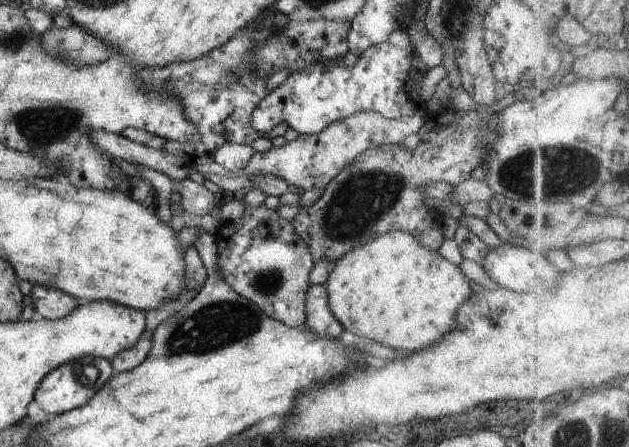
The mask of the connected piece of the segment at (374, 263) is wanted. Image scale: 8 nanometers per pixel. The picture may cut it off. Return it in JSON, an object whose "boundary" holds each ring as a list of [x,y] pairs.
{"boundary":[[[391,230],[334,261],[324,285],[330,310],[344,330],[405,354],[422,350],[454,330],[457,308],[472,292],[468,281],[460,267],[438,251],[424,248],[407,232]]]}

